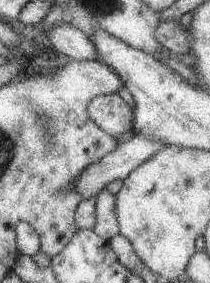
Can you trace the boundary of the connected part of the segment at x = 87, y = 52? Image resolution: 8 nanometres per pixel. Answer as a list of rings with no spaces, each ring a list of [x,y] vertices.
[[[62,22],[59,26],[49,28],[49,32],[45,34],[49,42],[53,44],[55,53],[68,56],[72,61],[97,61],[93,42],[71,24]]]

